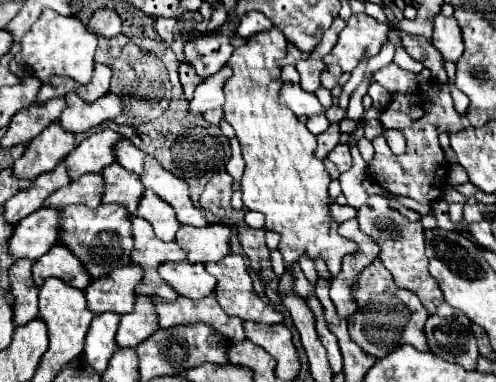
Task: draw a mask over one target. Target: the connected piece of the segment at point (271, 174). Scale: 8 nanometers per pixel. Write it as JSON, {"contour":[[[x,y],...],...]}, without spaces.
{"contour":[[[272,26],[234,48],[226,62],[226,66],[232,68],[232,76],[224,82],[224,120],[234,128],[246,162],[242,202],[248,210],[262,212],[266,216],[266,228],[282,236],[278,250],[282,252],[284,262],[298,262],[302,252],[310,258],[322,256],[328,272],[336,276],[340,272],[342,256],[356,252],[356,244],[338,234],[338,224],[328,214],[330,176],[324,162],[314,156],[316,138],[308,132],[306,124],[280,102],[282,80],[278,60],[286,56],[286,46],[286,38],[278,26]]]}

